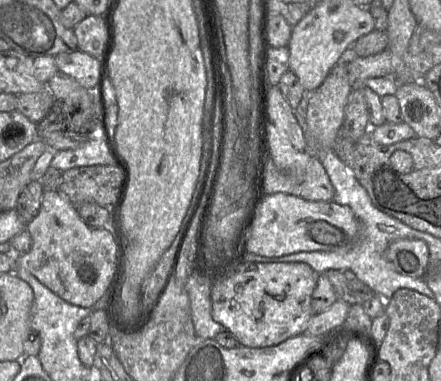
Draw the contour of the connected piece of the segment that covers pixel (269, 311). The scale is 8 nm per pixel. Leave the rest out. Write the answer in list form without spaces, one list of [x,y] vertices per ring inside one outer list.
[[[245,261],[226,278],[213,282],[210,294],[212,317],[243,346],[277,345],[306,331],[314,315],[311,302],[318,276],[305,263]]]

